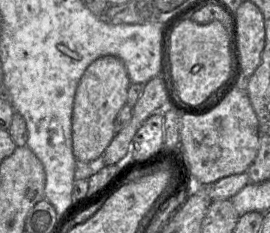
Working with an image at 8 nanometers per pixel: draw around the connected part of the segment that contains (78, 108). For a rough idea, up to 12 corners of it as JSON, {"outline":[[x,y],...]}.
{"outline":[[115,56],[84,72],[72,113],[73,154],[96,164],[131,85]]}

